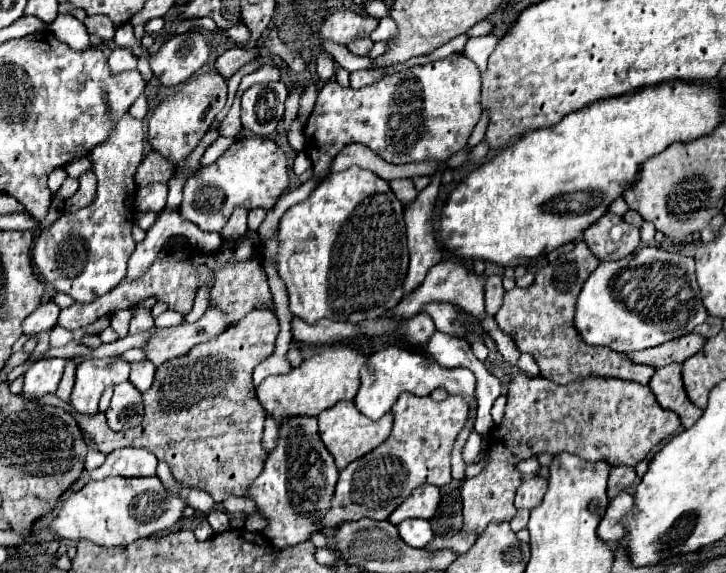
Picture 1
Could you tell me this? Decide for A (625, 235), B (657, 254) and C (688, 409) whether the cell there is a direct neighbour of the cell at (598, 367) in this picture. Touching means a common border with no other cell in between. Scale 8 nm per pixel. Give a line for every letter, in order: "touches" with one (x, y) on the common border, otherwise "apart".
A: touches (589, 250)
B: touches (575, 326)
C: touches (651, 376)

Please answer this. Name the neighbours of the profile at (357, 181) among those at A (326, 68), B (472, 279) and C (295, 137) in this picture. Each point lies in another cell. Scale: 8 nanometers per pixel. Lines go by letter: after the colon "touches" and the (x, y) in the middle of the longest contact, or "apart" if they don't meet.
A: apart
B: touches (396, 305)
C: apart

